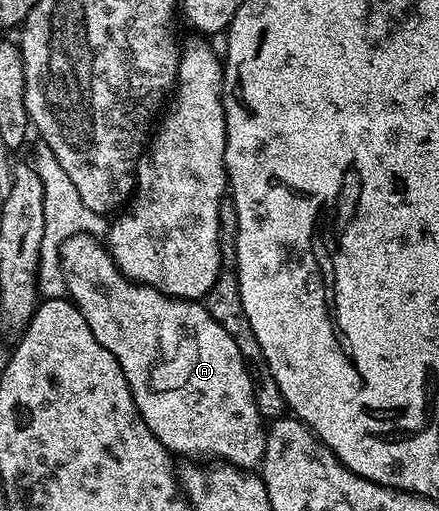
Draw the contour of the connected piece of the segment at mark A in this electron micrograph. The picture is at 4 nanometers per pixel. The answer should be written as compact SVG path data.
M80 232L63 242L61 263L63 276L66 279L66 291L69 299L73 300L74 305L80 310L80 314L84 314L84 318L88 322L88 330L92 330L92 334L96 334L96 342L100 342L100 346L104 346L104 350L108 350L108 354L112 354L116 358L116 362L120 362L120 370L132 390L132 398L136 402L136 410L140 410L148 430L152 430L152 434L156 434L156 438L165 446L167 452L175 457L202 458L198 456L211 456L214 459L211 461L214 462L225 462L233 464L236 468L247 470L257 469L262 463L262 455L266 449L264 417L256 410L252 373L246 363L246 357L242 355L240 346L236 346L232 334L228 334L228 330L224 330L224 326L220 326L220 322L216 322L216 318L212 318L212 314L208 314L205 303L192 300L177 300L174 296L166 296L160 290L149 288L147 284L140 284L130 280L116 266L116 262L110 256L109 247L103 241L101 244L98 239L97 235L90 232Z

